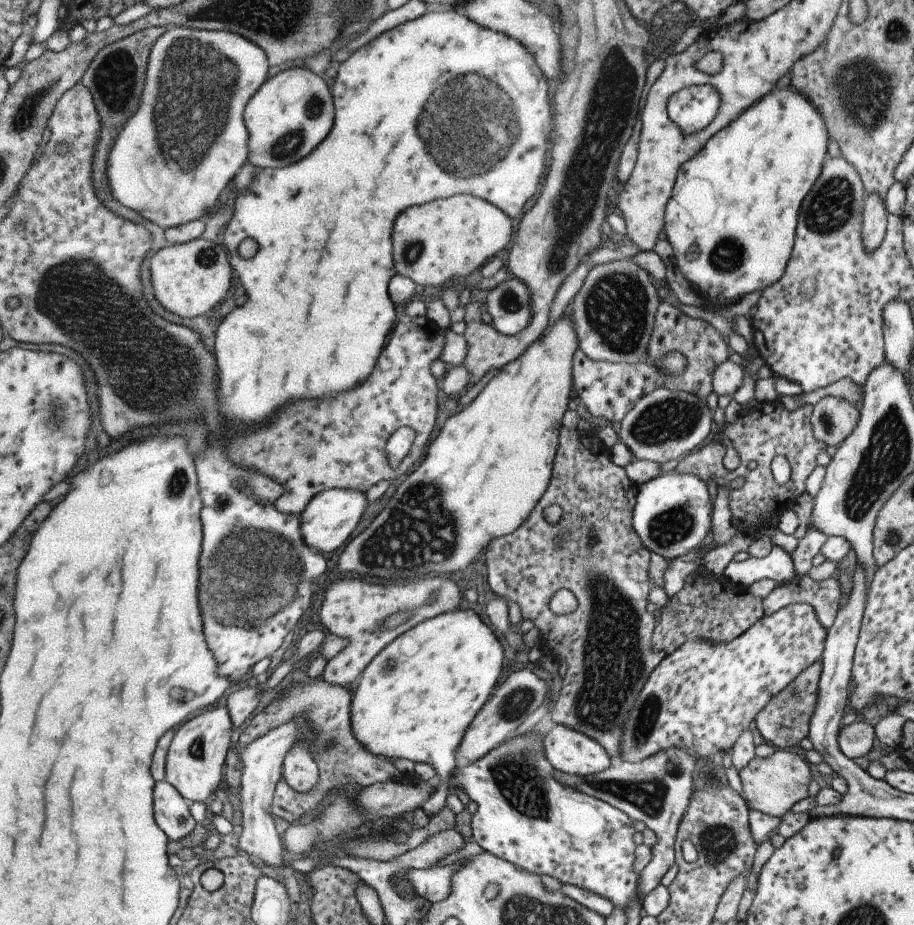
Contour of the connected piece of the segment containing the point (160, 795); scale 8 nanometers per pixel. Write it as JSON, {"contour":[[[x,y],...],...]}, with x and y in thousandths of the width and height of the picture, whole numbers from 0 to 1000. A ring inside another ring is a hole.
{"contour":[[[183,843],[171,846],[168,853],[170,882],[174,893],[186,908],[205,906],[216,891],[209,882],[209,867]]]}

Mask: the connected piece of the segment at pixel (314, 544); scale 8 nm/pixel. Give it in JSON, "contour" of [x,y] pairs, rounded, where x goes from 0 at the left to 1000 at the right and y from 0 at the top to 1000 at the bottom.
{"contour":[[[360,529],[347,533],[325,557],[332,586],[345,597],[353,597],[353,599],[369,595],[386,575],[402,545],[399,535],[391,531]]]}

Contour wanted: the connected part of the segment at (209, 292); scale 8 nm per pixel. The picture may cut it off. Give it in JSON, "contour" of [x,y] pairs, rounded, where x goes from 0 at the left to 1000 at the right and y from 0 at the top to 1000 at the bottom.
{"contour":[[[214,257],[206,263],[185,265],[172,271],[165,279],[165,306],[176,330],[202,344],[226,339],[235,333],[251,314],[253,290],[248,283],[245,265],[237,265],[224,257]]]}

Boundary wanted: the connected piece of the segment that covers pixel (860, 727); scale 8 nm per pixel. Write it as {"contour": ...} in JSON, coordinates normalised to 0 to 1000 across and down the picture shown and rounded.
{"contour":[[[941,776],[929,784],[921,784],[915,799],[918,811],[930,821],[946,817],[958,804],[956,787]]]}

